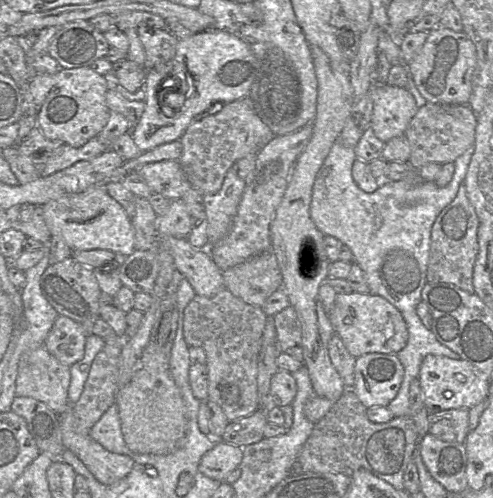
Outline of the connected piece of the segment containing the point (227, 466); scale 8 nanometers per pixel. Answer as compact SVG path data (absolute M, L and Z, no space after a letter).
M217 441L214 447L207 451L199 463L199 471L219 482L224 482L228 475L241 464L242 447Z

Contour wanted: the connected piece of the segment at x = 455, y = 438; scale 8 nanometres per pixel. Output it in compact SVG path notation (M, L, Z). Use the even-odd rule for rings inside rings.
M469 409L429 413L428 432L443 441L464 443L469 432Z

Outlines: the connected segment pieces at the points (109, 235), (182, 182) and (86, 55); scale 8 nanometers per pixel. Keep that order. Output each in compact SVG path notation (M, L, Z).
M123 178L104 179L81 193L64 196L42 205L43 215L52 236L61 236L75 252L96 249L110 250L130 256L135 249L132 220L126 211L106 190L106 184Z
M178 160L146 163L134 173L143 177L154 194L169 200L181 199L192 188Z
M77 20L57 28L47 49L62 69L90 66L112 49L90 20Z

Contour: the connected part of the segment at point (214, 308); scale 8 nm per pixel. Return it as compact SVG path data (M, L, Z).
M226 287L212 297L195 295L184 311L184 339L189 347L201 347L206 353L208 400L218 404L229 422L241 419L259 408L258 355L268 316L253 305L234 296Z

